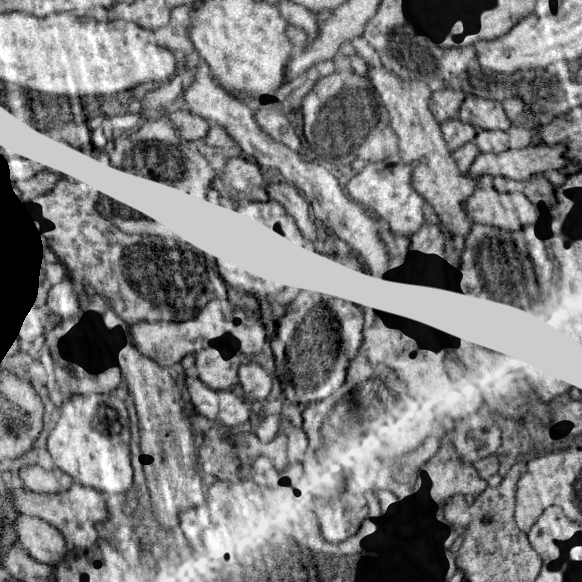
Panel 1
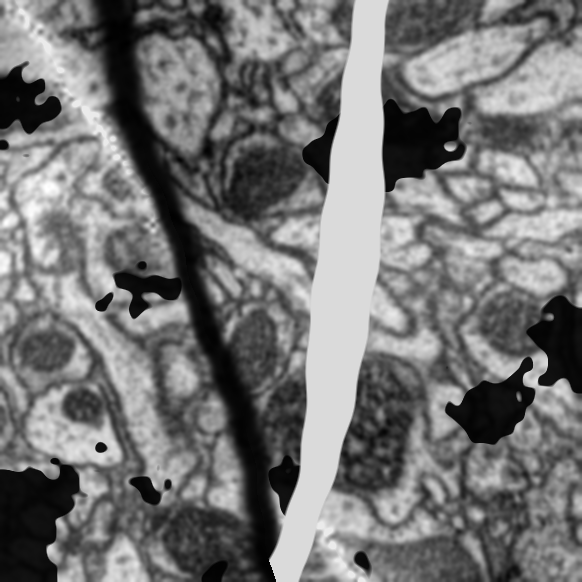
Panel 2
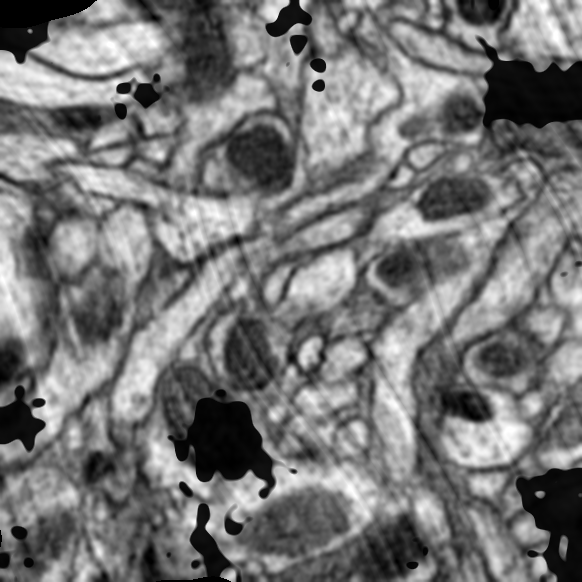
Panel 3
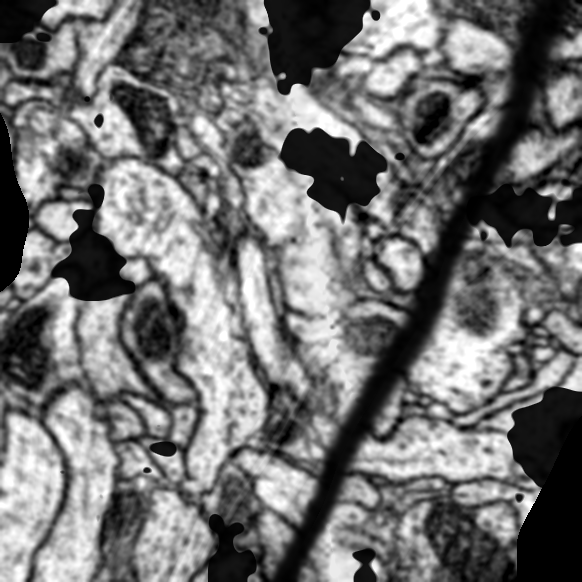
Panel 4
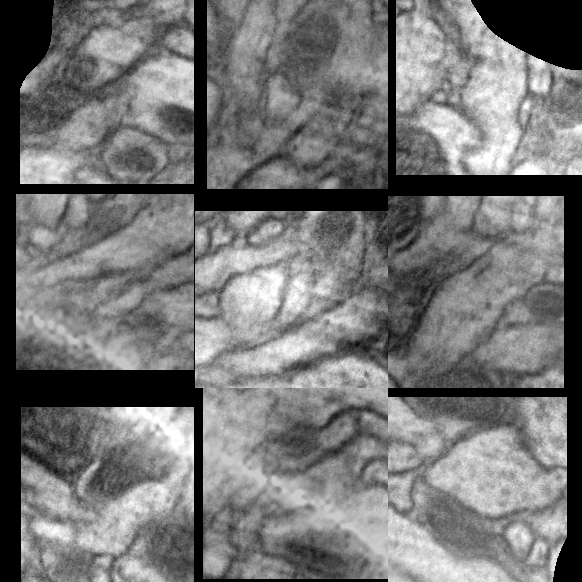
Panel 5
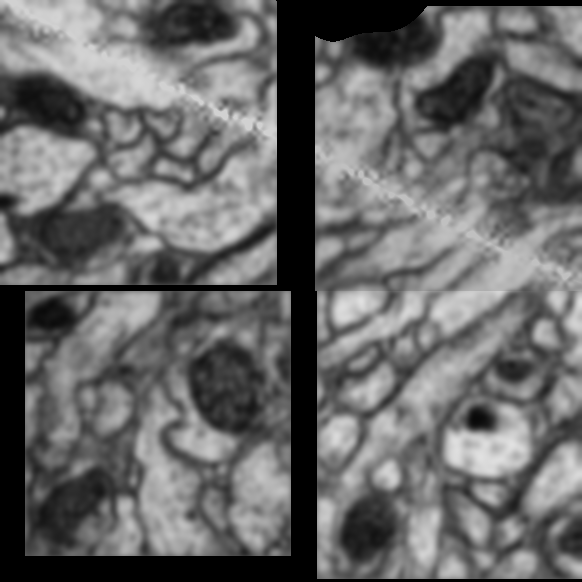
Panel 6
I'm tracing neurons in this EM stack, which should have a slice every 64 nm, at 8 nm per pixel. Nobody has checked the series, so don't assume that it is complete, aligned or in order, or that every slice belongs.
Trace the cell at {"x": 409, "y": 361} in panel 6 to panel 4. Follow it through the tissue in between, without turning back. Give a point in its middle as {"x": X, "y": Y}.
{"x": 374, "y": 231}

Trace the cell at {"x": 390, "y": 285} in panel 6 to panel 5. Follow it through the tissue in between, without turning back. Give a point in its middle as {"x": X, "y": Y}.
{"x": 206, "y": 305}

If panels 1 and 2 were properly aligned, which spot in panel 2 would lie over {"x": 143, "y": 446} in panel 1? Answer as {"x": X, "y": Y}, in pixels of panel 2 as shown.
{"x": 125, "y": 420}

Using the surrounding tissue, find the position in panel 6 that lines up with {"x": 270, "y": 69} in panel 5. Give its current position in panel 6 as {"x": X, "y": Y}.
{"x": 400, "y": 494}

